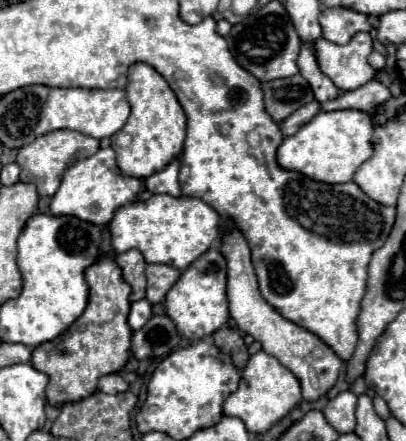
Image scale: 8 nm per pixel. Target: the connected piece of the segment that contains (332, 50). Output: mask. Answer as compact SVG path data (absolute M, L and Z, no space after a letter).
M366 32L356 34L350 44L334 44L328 42L324 38L320 38L320 42L314 42L314 50L316 50L316 60L320 62L320 70L322 74L326 74L340 90L354 90L360 88L362 84L366 84L368 80L374 78L374 68L368 64L368 56L372 52L372 38Z

